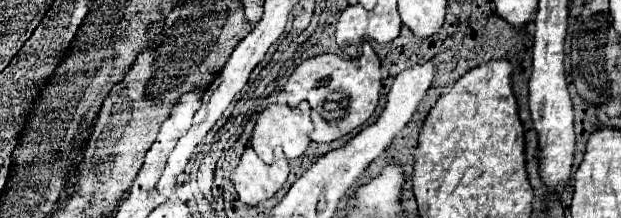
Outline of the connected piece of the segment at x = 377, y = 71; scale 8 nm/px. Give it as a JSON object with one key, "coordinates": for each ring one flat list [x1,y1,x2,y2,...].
{"coordinates":[[363,42,361,54,353,60,341,58,337,54,321,54,303,60,295,72,289,76,283,92,287,94,287,104,297,106,301,100,311,104,311,120,315,124,309,138,313,142,333,142,351,134,357,126,365,124,379,104,379,94,383,88,381,64,369,42]]}

